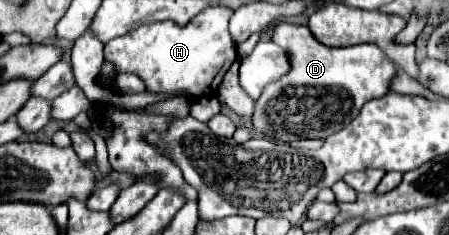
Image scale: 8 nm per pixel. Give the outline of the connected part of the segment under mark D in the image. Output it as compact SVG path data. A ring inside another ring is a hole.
M276 24L272 42L276 42L292 62L288 76L268 84L254 104L252 128L258 134L276 138L284 144L296 138L326 138L340 132L360 114L368 100L388 94L390 80L396 74L394 64L374 44L350 48L322 46L306 26Z

